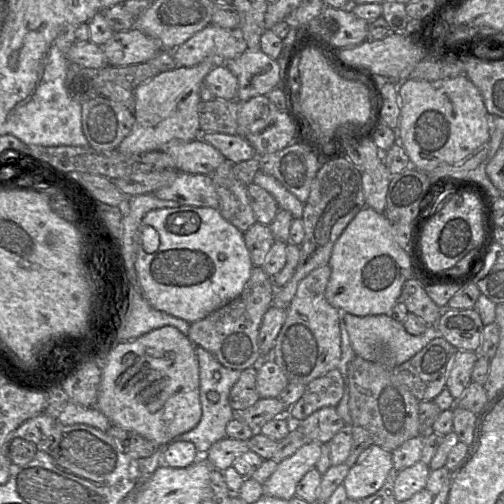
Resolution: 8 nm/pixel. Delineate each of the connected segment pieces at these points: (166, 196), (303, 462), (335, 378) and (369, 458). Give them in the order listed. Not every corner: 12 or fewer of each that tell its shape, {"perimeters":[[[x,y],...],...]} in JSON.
{"perimeters":[[[178,173],[149,194],[180,206],[218,208],[210,175]],[[307,441],[278,463],[263,495],[290,500],[322,444]],[[333,369],[312,380],[288,410],[300,422],[323,407],[336,407],[344,382]],[[372,444],[343,480],[349,499],[376,493],[393,468]]]}

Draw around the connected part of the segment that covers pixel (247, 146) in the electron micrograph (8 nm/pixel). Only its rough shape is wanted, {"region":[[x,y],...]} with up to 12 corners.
{"region":[[201,133],[233,164],[256,156],[239,135]]}

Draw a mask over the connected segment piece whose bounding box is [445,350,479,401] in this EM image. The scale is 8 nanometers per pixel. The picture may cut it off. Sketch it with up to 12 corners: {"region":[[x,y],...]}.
{"region":[[457,350],[445,388],[456,401],[472,381],[479,352]]}

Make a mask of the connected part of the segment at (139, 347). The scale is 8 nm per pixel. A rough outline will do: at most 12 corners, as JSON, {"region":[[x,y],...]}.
{"region":[[172,326],[100,358],[95,407],[165,447],[201,419],[195,345]]}

